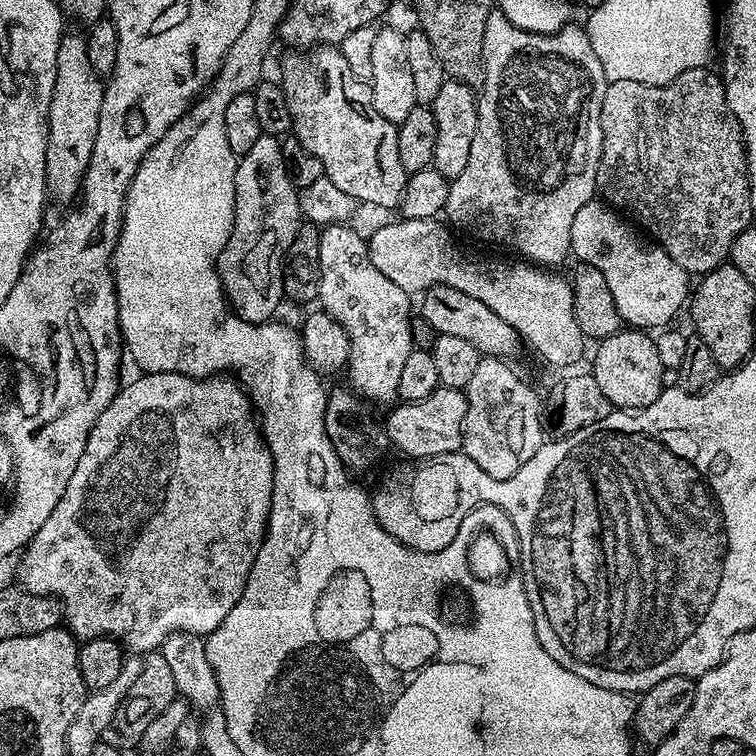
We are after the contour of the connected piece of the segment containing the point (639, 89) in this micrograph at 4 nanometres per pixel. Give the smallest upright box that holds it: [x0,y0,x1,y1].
[596,67,754,274]

